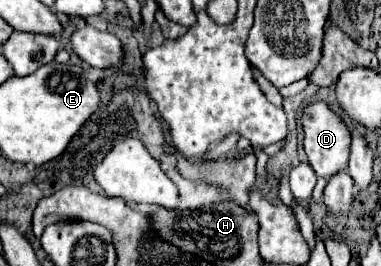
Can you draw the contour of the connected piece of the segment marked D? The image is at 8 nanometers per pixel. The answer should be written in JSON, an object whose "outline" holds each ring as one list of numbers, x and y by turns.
{"outline":[[314,101,302,111,302,131,304,131,304,151,318,177,332,177,340,169,346,169,350,157,350,129,344,119,334,113,326,101]]}

